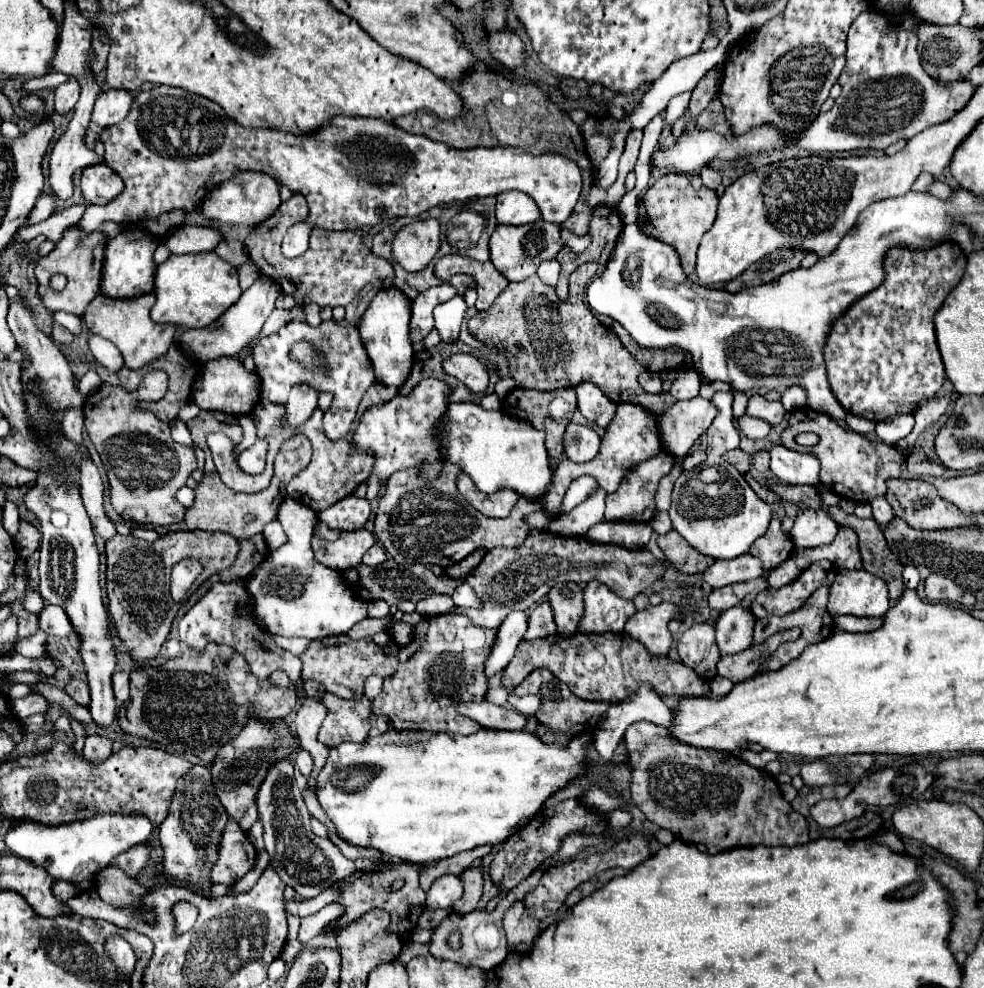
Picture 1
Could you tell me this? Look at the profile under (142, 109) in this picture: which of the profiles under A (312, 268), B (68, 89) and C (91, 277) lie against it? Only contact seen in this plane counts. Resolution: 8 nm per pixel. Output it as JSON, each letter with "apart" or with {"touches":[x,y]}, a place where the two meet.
{"A":{"touches":[311,230]},"B":"apart","C":{"touches":[86,231]}}

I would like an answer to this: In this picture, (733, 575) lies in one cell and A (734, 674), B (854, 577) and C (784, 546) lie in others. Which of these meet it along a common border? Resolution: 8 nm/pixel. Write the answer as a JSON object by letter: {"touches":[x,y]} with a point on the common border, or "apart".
{"A":"apart","B":"apart","C":{"touches":[759,559]}}

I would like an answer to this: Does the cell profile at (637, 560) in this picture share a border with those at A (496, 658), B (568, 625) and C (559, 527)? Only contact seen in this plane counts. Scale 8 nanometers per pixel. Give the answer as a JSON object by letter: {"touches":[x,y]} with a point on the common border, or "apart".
{"A":{"touches":[510,613]},"B":{"touches":[560,583]},"C":{"touches":[565,536]}}

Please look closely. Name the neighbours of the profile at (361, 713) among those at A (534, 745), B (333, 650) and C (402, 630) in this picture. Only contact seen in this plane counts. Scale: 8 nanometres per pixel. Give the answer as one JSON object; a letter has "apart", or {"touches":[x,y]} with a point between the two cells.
{"A":{"touches":[349,741]},"B":{"touches":[344,697]},"C":"apart"}

